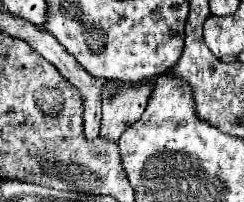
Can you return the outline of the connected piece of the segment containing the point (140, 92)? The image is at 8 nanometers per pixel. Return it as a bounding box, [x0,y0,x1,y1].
[99,85,151,141]

